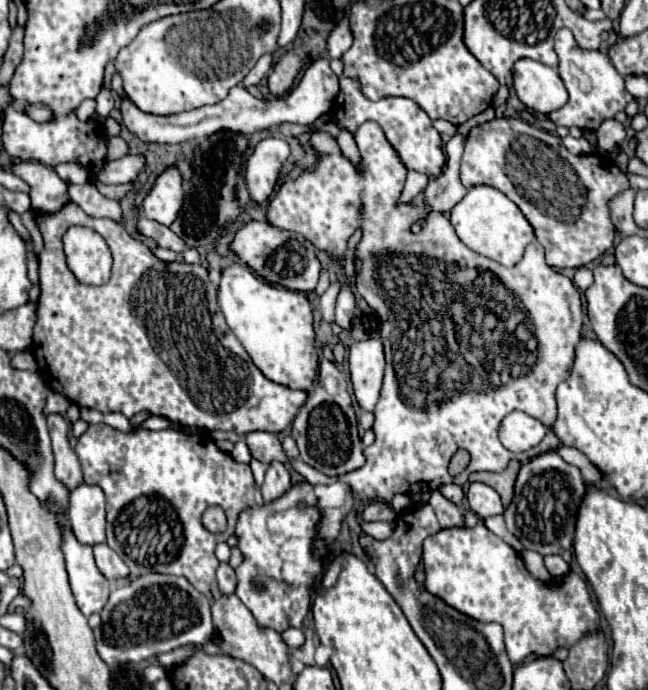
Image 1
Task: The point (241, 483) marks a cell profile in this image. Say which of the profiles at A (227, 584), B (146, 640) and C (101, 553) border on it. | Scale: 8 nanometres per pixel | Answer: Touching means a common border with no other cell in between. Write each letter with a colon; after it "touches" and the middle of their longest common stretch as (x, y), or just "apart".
A: touches (217, 580)
B: touches (183, 577)
C: touches (119, 556)

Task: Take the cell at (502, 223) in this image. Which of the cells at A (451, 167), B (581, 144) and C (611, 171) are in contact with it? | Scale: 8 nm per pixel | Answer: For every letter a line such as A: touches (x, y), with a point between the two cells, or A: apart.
A: touches (458, 201)
B: apart
C: touches (511, 201)

